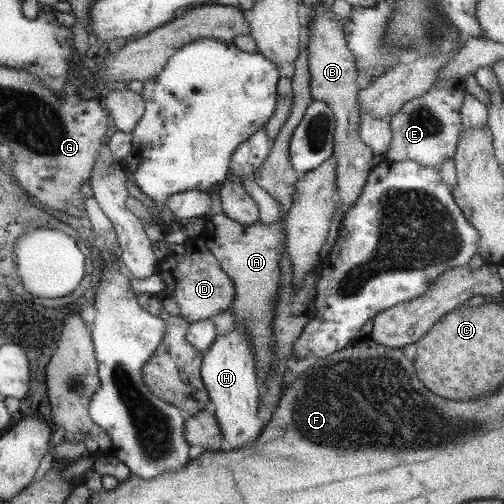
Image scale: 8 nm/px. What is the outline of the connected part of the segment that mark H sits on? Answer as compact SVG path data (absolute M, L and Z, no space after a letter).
M235 321L229 333L216 337L202 355L200 377L222 436L223 449L231 451L251 445L263 429L263 422L257 417L260 384L256 379L250 340L238 322Z

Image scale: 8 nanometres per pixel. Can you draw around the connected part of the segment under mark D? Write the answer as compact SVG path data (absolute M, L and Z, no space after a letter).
M198 234L187 237L184 252L180 255L170 254L157 263L156 273L164 282L164 294L171 295L178 308L180 316L188 323L211 319L217 312L227 310L234 299L234 284L220 269L216 258L205 246L203 238Z

